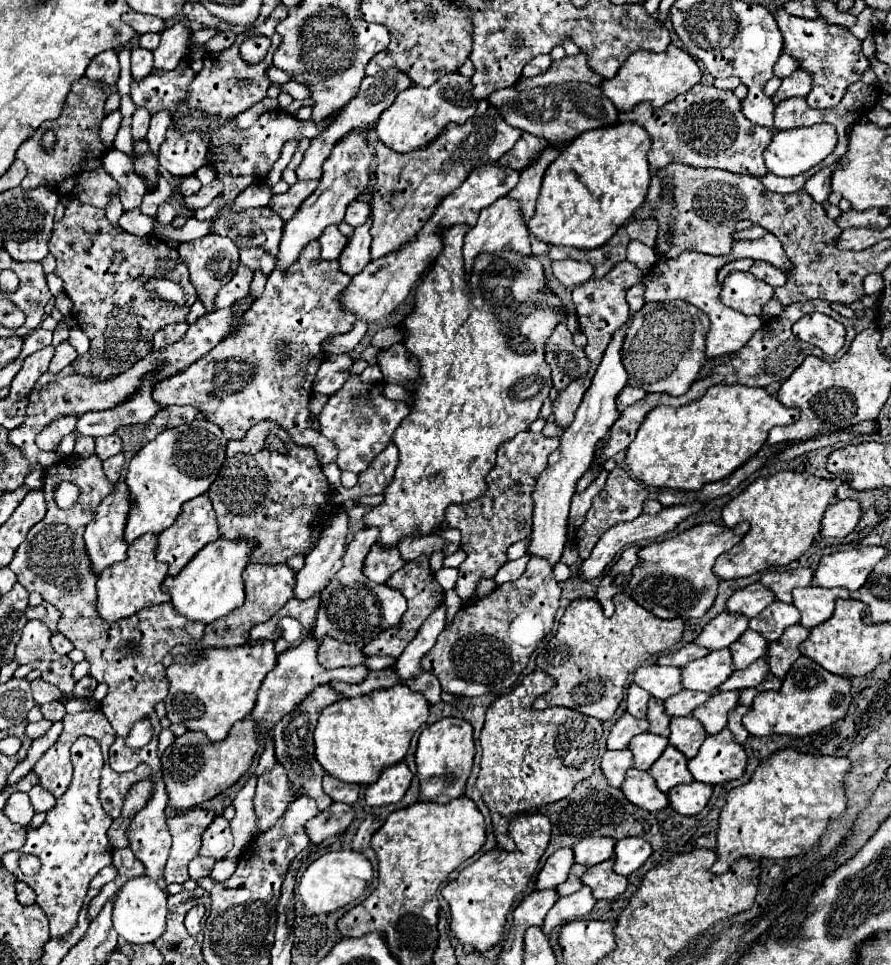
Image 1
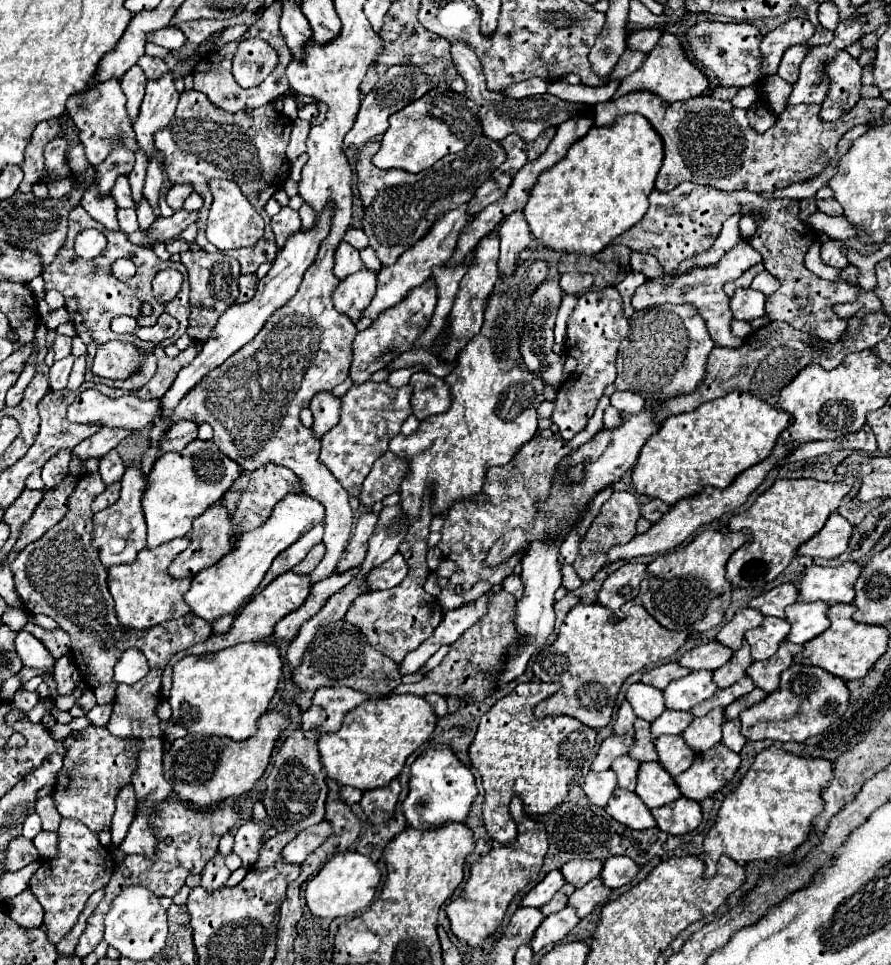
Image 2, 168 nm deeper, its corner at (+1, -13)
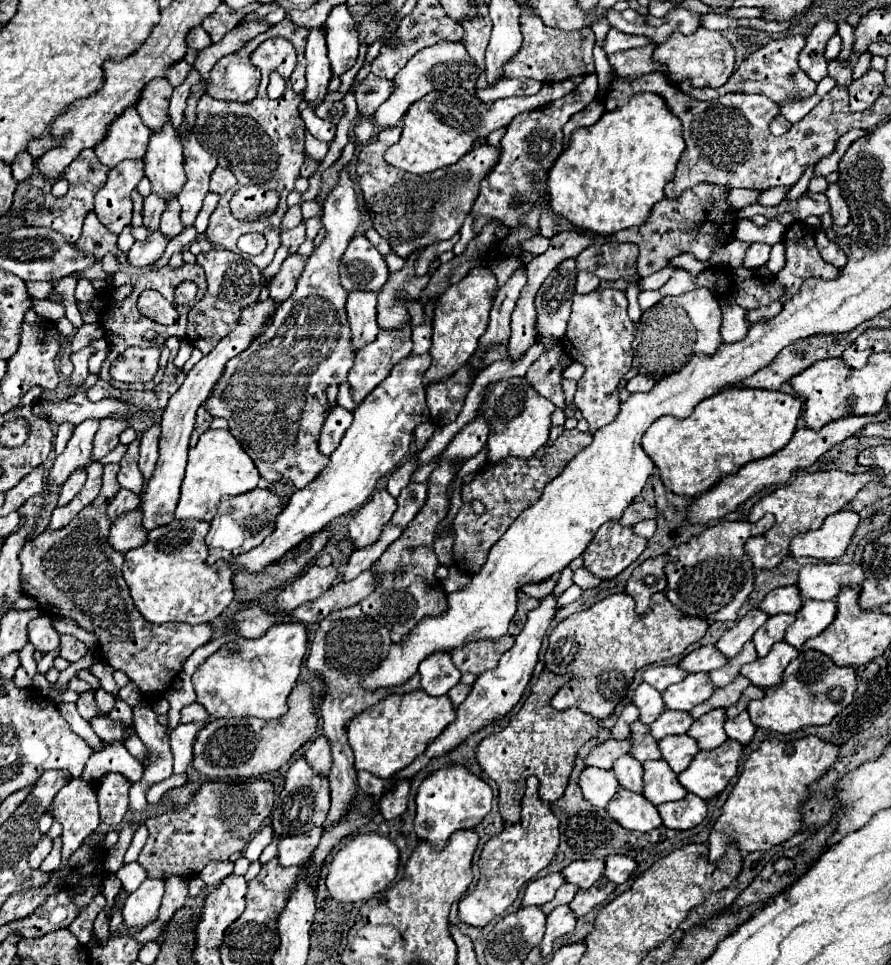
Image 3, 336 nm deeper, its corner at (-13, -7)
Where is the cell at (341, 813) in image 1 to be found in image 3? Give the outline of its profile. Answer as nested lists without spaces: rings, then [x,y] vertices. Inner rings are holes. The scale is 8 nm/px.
[[[322,826],[312,828],[300,836],[288,836],[278,846],[278,860],[282,866],[300,866],[304,864],[312,852],[316,850],[322,836]]]

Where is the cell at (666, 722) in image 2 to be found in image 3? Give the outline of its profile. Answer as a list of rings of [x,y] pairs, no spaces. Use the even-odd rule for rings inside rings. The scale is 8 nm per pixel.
[[[664,710],[654,724],[650,724],[650,732],[656,740],[662,740],[664,736],[670,734],[684,734],[690,724],[694,722],[690,712],[680,712],[680,710]]]

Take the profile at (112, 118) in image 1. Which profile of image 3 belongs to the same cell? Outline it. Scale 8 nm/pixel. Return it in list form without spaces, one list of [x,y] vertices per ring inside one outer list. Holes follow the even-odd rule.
[[[128,224],[128,226],[124,226],[124,230],[122,230],[122,232],[120,232],[120,236],[118,236],[118,246],[122,248],[122,252],[128,252],[132,244],[134,244],[134,236],[132,236],[132,226]]]

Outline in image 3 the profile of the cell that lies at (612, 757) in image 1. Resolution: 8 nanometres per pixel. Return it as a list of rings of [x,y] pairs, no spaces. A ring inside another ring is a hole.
[[[586,768],[580,774],[578,784],[582,788],[584,798],[598,808],[606,808],[608,802],[614,798],[614,794],[620,788],[614,772],[612,770],[602,770],[602,768]]]

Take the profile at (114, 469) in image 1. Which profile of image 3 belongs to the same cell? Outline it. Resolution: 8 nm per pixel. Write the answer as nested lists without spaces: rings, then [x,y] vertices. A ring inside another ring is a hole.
[[[120,488],[120,490],[116,492],[116,496],[110,500],[106,512],[108,512],[110,520],[114,520],[120,512],[130,512],[130,510],[136,508],[138,504],[140,504],[140,496],[138,496],[138,494],[134,494],[132,490]]]

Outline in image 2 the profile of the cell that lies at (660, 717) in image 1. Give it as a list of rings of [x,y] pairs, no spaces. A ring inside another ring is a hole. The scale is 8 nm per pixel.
[[[636,720],[634,722],[634,746],[628,752],[630,758],[638,760],[638,762],[652,762],[658,758],[656,750],[654,750],[654,740],[650,736],[650,722],[646,720]]]

